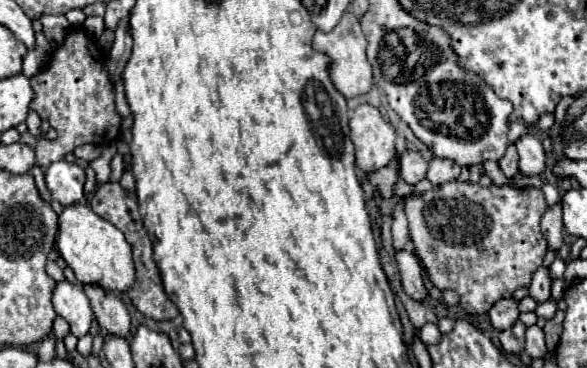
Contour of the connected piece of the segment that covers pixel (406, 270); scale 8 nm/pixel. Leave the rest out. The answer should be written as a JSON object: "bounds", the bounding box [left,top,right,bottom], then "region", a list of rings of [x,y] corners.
{"bounds":[395,250,427,300],"region":[[[397,250],[395,260],[397,260],[397,266],[399,266],[401,282],[403,282],[407,296],[411,296],[415,300],[423,300],[427,296],[427,290],[423,286],[421,266],[419,266],[419,260],[415,258],[415,254],[411,254],[407,250]]]}

